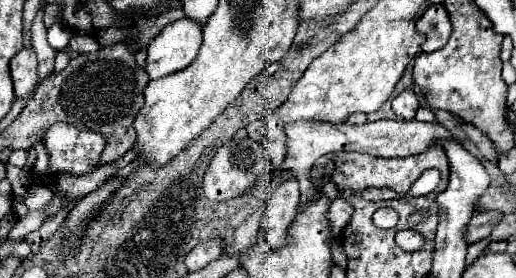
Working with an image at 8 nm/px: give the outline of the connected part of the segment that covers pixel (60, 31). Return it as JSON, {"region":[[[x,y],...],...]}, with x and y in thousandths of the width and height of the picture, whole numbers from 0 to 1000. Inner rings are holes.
{"region":[[[110,76],[110,83],[103,83],[95,104],[91,104],[91,147],[95,147],[95,162],[103,169],[103,176],[122,176],[130,155],[134,155],[134,140],[138,140],[138,112],[130,104],[130,90],[126,83],[118,83],[118,76]]]}

